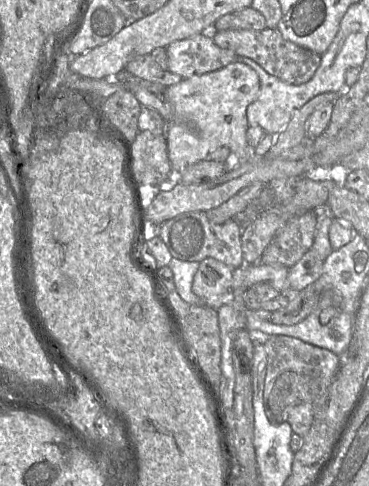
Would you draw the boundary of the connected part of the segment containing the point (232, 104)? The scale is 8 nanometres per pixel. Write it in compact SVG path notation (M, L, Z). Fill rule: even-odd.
M239 61L206 74L193 75L166 87L163 97L174 108L174 121L167 123L165 134L174 175L183 172L190 165L205 160L219 147L230 149L233 164L249 159L252 150L247 143L246 132L249 125L246 109L256 100L259 91L258 74Z

